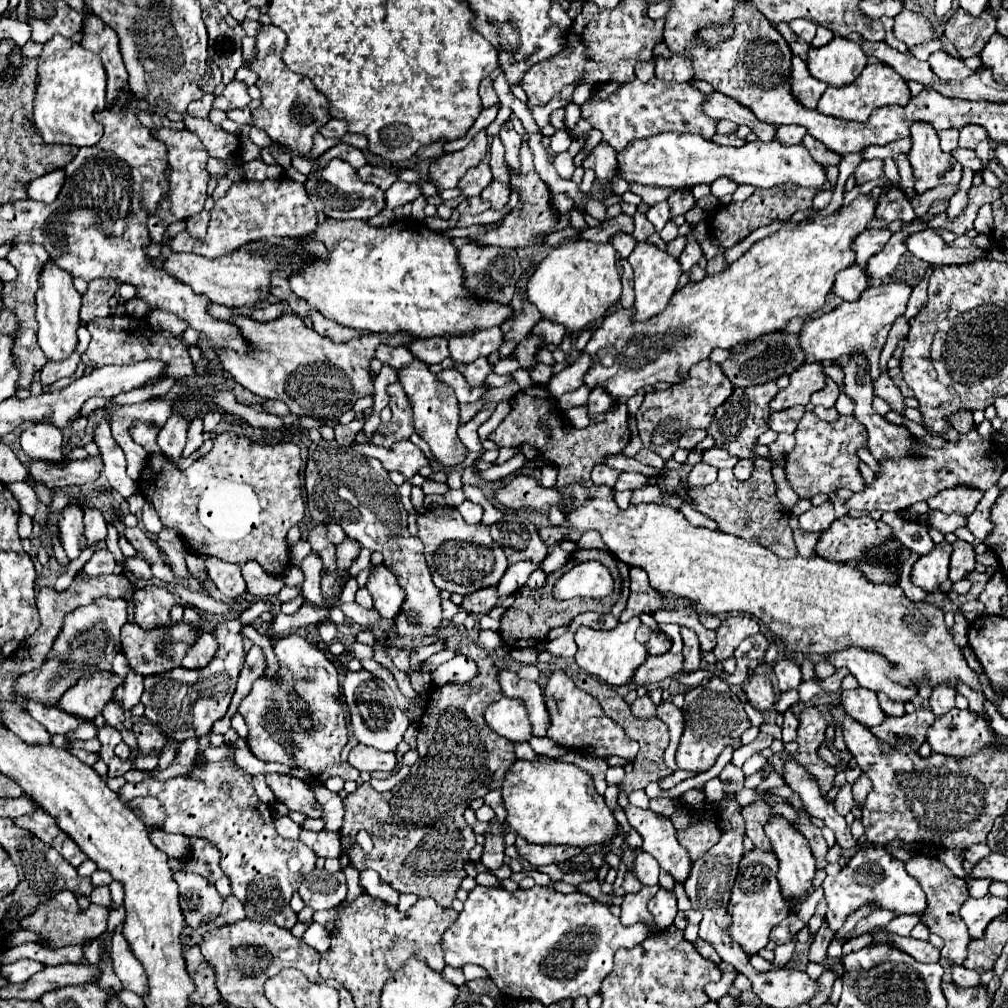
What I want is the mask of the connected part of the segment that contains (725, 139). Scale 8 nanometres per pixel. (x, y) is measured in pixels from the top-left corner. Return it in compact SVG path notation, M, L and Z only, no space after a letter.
M716 134L712 138L712 140L721 146L732 146L732 147L741 147L744 144L747 143L747 141L739 138L736 136L736 134L730 134L730 135L721 135L721 134Z

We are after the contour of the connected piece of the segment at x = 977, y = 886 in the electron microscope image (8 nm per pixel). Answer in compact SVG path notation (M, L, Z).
M972 879L972 881L968 883L968 887L970 887L970 895L974 895L974 897L982 897L984 893L988 893L988 885L990 885L990 879L982 879L982 881Z

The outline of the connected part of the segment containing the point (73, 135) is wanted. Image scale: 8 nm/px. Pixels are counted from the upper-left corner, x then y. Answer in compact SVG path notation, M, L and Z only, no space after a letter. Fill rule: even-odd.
M54 35L44 43L38 59L38 91L34 101L34 123L46 143L70 143L76 147L96 145L102 137L102 123L92 115L106 105L106 71L102 59L84 51L78 43Z

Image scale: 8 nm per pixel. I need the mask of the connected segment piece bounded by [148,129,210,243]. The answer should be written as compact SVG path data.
M160 129L156 133L156 139L164 141L168 147L168 165L170 165L170 191L166 195L166 201L160 203L160 211L148 219L148 229L150 237L154 243L160 243L164 237L166 227L172 221L188 219L204 209L204 201L208 197L208 183L210 183L210 173L206 171L204 163L204 145L198 135L190 131L172 131L172 129Z

